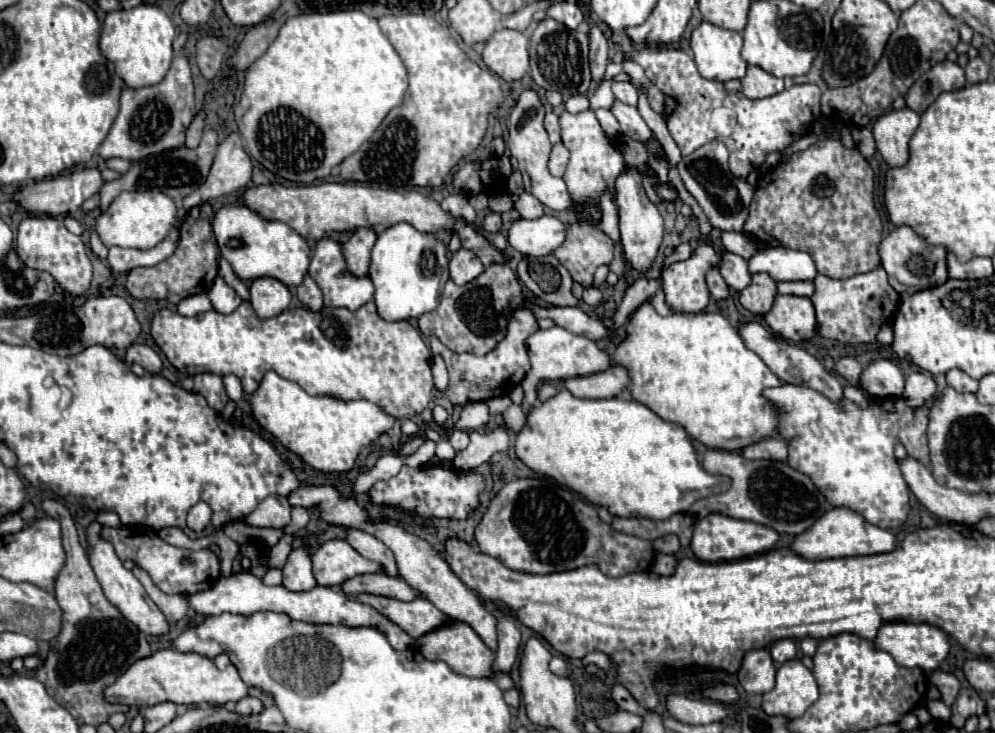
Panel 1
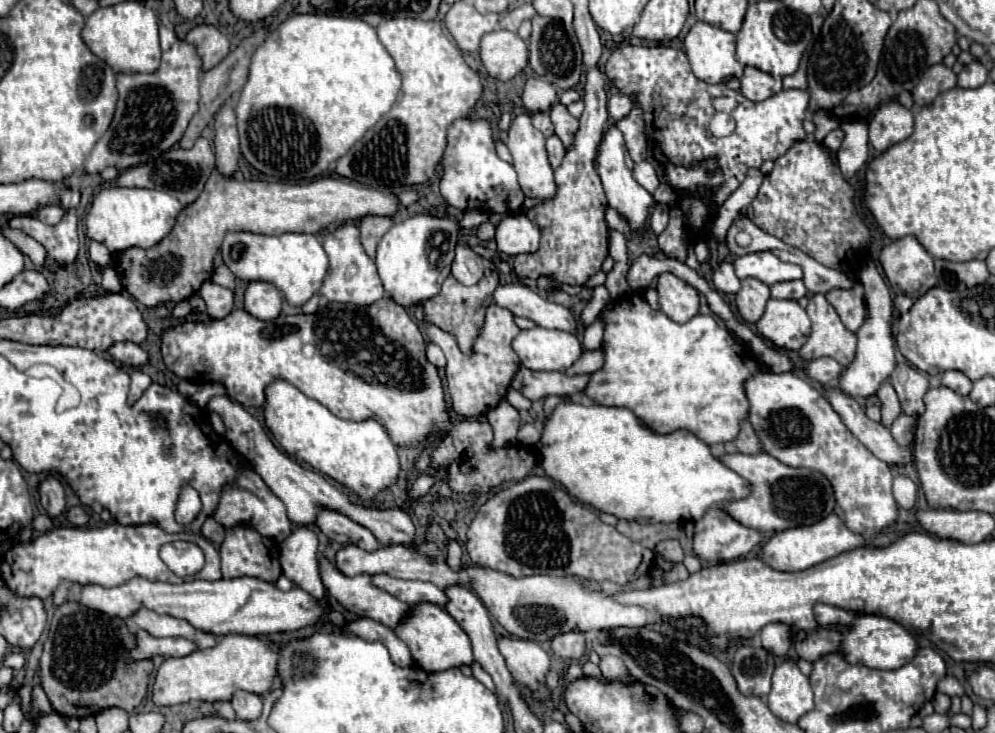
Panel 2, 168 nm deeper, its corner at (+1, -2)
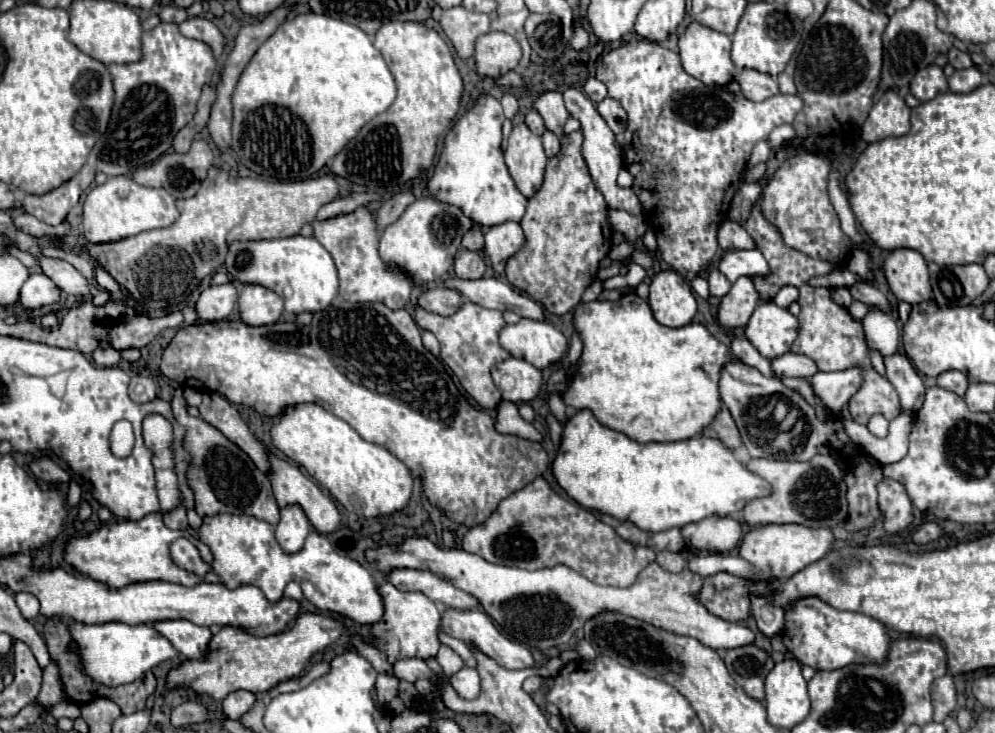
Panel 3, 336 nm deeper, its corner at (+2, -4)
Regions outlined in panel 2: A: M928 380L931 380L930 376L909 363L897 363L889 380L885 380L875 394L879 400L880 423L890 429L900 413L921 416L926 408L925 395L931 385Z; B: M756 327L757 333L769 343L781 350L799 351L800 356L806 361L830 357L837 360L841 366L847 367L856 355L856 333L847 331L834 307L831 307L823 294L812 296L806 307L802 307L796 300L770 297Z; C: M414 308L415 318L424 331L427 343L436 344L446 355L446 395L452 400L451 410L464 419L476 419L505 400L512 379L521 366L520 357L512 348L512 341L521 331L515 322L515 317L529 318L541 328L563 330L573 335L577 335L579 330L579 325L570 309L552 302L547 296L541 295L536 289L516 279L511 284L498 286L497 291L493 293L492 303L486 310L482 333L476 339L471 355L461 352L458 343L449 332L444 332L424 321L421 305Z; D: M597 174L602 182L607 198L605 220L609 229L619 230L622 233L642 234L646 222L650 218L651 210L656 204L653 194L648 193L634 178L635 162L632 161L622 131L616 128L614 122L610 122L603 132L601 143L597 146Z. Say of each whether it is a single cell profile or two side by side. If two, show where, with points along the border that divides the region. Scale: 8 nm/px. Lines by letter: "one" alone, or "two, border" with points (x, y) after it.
A: two, border (889, 380), (897, 396), (902, 412)
B: two, border (805, 307), (804, 309), (810, 320), (810, 330), (799, 350)
C: two, border (492, 302), (505, 307), (514, 317)
D: two, border (607, 207), (611, 207), (628, 224), (631, 231)

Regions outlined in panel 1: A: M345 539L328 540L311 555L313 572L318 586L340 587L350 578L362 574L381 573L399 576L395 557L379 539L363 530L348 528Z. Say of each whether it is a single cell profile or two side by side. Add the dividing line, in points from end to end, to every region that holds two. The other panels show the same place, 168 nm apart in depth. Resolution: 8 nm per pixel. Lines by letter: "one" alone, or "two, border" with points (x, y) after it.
A: two, border (343, 539), (362, 555), (380, 564), (384, 571)

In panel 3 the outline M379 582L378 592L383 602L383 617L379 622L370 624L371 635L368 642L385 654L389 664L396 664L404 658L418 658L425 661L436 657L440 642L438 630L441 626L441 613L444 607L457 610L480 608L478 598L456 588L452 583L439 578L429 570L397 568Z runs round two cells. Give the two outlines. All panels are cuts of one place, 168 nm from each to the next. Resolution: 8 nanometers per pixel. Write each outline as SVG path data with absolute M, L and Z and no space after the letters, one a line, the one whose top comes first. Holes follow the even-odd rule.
M397 568L386 575L389 582L397 590L421 592L440 605L441 608L453 607L457 610L472 610L480 608L478 598L472 594L456 588L452 583L439 578L429 570L415 570L411 568Z
M389 579L379 582L379 595L383 602L383 617L370 624L371 635L368 642L385 654L389 664L396 664L404 658L418 658L425 661L436 657L440 642L438 630L441 626L442 608L421 592L397 590Z

